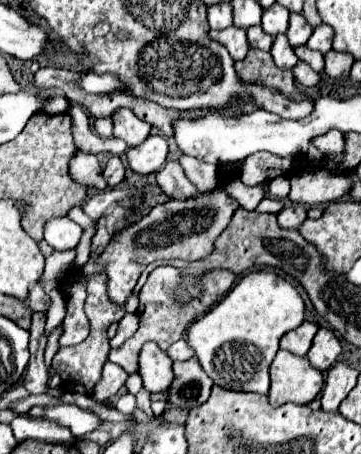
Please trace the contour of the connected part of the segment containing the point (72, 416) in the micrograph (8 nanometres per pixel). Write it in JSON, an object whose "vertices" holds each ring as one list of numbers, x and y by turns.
{"vertices":[[55,404,55,406,45,406,45,408,33,406,27,414,49,418,49,420,59,422,61,426,69,426,73,436,83,436,83,434,95,430,99,424,99,418,93,412,83,410,75,404]]}

